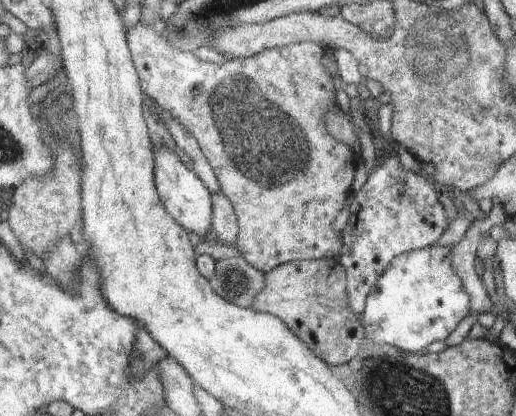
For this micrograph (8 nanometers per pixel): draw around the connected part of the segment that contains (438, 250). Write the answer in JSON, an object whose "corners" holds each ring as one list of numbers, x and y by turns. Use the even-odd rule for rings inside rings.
{"corners":[[433,245,396,256,388,262,383,274,367,293,365,308,360,318,364,336,379,345,382,352,399,350,404,353,421,353,435,341,443,341,470,314,470,296,454,271,451,245]]}

